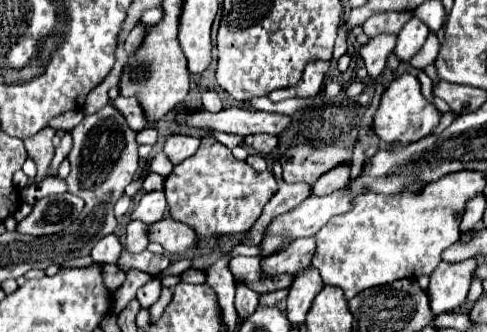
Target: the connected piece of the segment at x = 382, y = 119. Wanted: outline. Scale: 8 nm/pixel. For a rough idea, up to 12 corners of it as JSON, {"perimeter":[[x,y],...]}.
{"perimeter":[[417,77],[389,83],[373,115],[383,143],[419,141],[441,113],[425,103]]}

